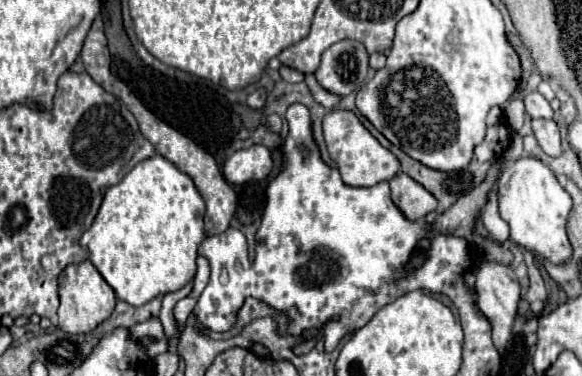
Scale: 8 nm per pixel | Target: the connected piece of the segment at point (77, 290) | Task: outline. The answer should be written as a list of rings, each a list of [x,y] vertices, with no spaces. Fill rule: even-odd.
[[[85,260],[79,264],[69,264],[59,276],[59,300],[61,304],[57,312],[57,326],[67,334],[85,334],[111,316],[117,296],[99,270],[91,264],[91,260]]]

